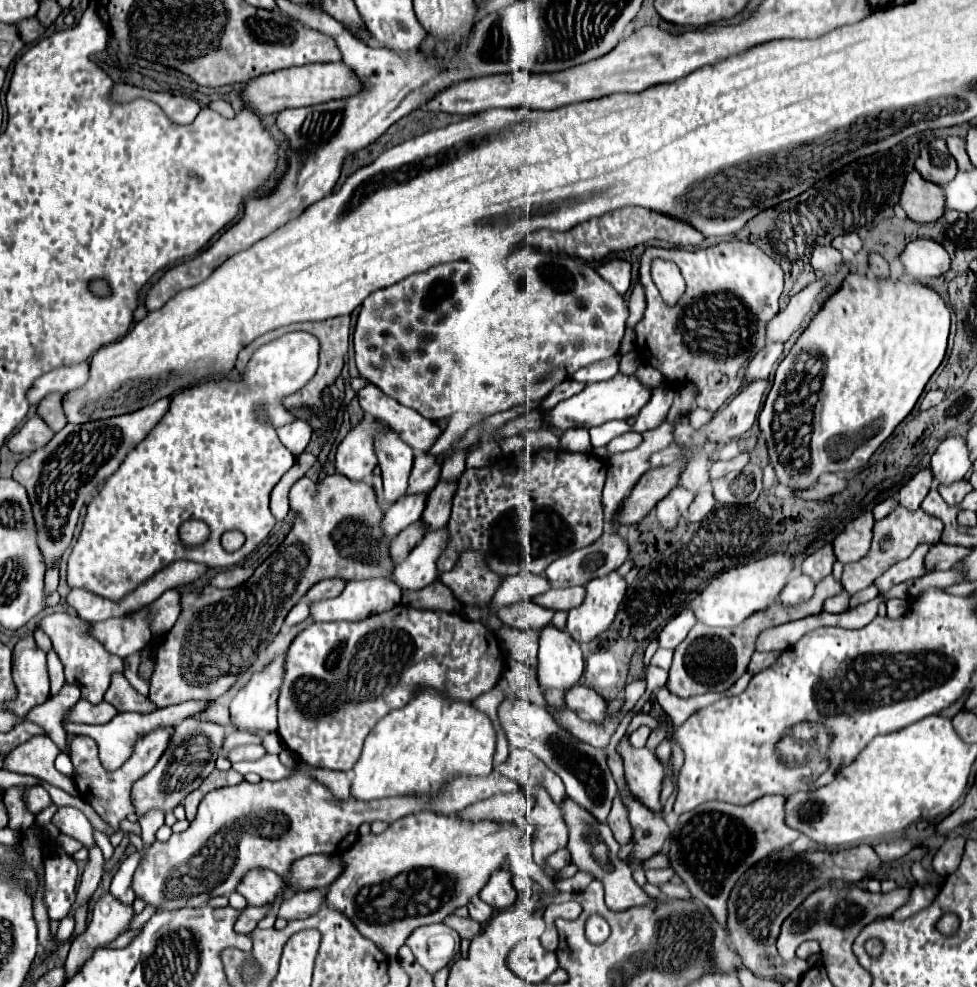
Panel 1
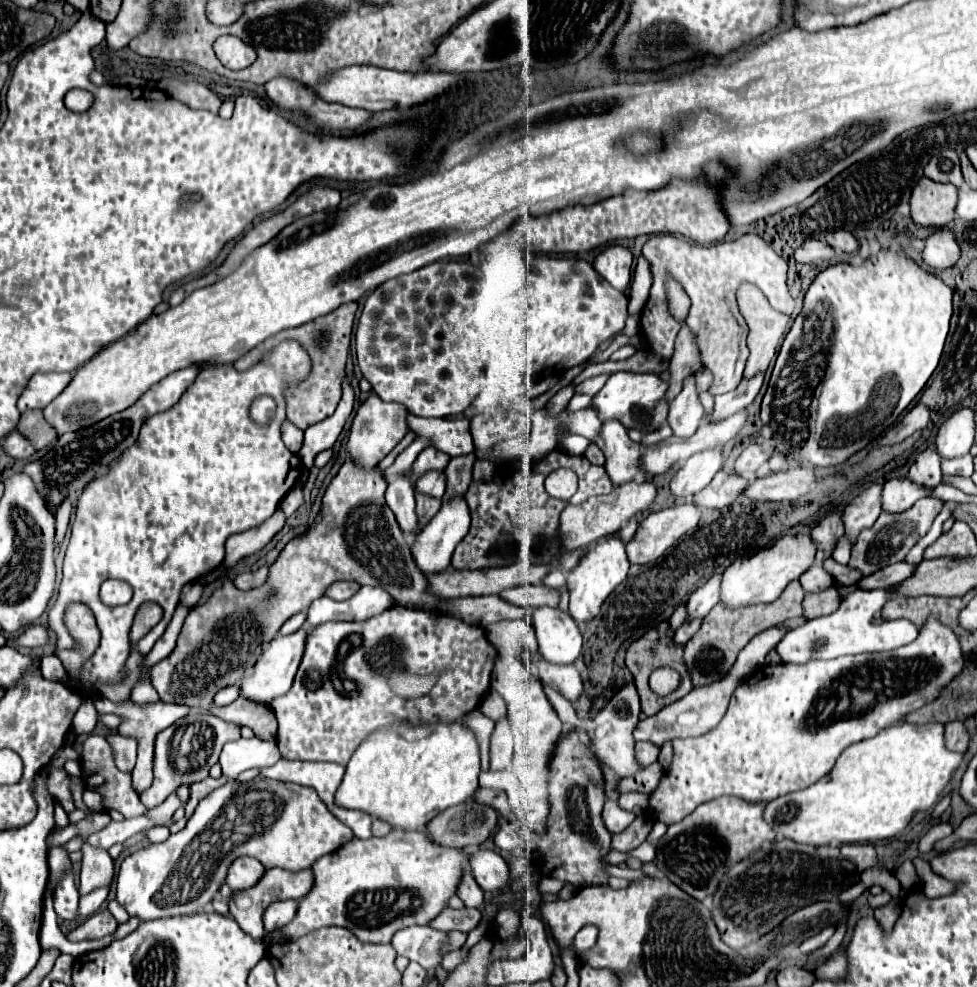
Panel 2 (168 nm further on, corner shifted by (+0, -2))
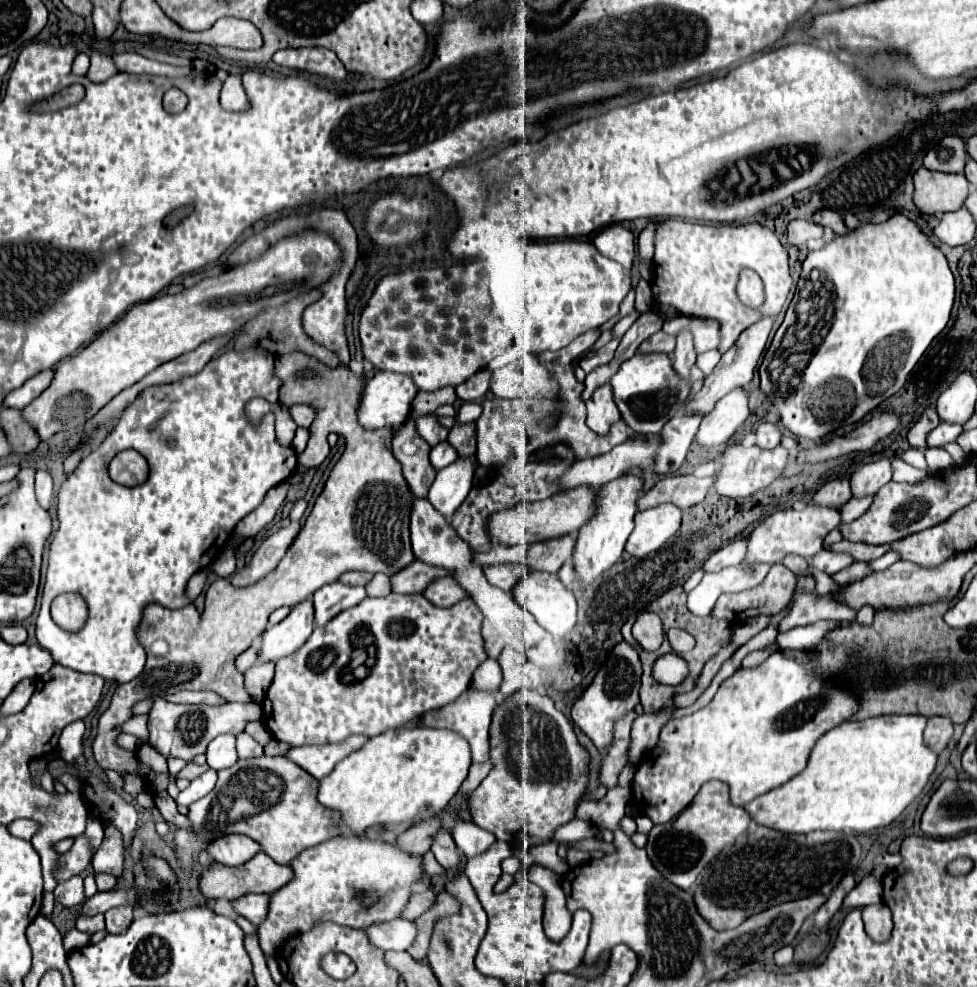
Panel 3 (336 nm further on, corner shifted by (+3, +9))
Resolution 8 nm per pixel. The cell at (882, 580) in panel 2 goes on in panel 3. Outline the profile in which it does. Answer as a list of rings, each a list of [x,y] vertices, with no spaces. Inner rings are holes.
[[[855,563],[855,565],[849,565],[847,569],[839,571],[833,575],[835,581],[839,581],[841,585],[849,585],[849,583],[855,583],[855,581],[861,581],[863,577],[871,575],[873,569],[869,567],[869,563]]]

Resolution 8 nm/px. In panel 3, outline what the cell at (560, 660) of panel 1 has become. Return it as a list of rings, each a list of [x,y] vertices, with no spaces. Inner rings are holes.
[[[535,571],[535,577],[527,577],[527,581],[523,581],[523,585],[519,585],[519,589],[515,589],[513,597],[523,609],[527,609],[535,617],[535,621],[545,631],[549,631],[555,637],[565,637],[577,625],[575,597],[567,587],[563,587],[563,583],[557,579],[555,573],[539,573],[539,571]]]

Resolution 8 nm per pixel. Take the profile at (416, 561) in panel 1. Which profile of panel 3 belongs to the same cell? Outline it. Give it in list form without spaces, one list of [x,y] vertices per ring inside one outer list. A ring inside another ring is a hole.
[[[471,457],[471,461],[457,459],[447,469],[441,469],[437,473],[437,479],[429,489],[429,497],[427,497],[429,503],[447,521],[451,521],[451,517],[461,507],[461,503],[465,501],[465,497],[473,485],[475,469],[471,469],[471,465],[477,465],[475,457]]]

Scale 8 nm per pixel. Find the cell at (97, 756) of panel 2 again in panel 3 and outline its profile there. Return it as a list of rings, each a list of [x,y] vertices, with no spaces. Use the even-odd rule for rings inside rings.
[[[121,733],[117,739],[115,739],[115,743],[117,743],[117,747],[121,747],[121,749],[129,749],[129,751],[137,751],[139,747],[141,747],[141,739],[137,739],[135,735],[127,735],[127,733]]]

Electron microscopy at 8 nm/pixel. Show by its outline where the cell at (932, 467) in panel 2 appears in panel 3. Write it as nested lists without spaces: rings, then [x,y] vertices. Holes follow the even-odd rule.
[[[929,407],[929,409],[923,413],[923,417],[911,427],[911,431],[909,431],[909,435],[907,435],[911,447],[913,447],[913,449],[921,449],[921,451],[927,449],[927,435],[929,435],[937,425],[939,425],[939,417],[937,417],[935,409]]]

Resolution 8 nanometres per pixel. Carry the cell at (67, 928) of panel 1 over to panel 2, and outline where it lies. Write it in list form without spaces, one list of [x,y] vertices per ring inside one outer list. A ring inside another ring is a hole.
[[[98,888],[98,890],[92,890],[88,894],[84,894],[80,898],[80,908],[78,908],[78,918],[88,918],[92,916],[94,912],[98,912],[98,908],[104,904],[108,896],[108,888]]]

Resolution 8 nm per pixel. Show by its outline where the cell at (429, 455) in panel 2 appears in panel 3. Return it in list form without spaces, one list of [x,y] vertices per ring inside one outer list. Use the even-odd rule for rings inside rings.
[[[433,415],[419,417],[419,419],[415,421],[415,425],[417,425],[417,433],[419,433],[431,447],[447,441],[447,433],[449,433],[449,431],[447,431],[445,427],[441,427],[441,425],[435,421]]]

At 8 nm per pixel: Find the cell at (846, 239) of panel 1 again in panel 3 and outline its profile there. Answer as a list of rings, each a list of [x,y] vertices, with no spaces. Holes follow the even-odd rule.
[[[819,211],[813,215],[813,221],[817,225],[823,225],[823,227],[831,227],[837,235],[847,235],[847,227],[843,223],[842,215],[835,213],[835,211]]]

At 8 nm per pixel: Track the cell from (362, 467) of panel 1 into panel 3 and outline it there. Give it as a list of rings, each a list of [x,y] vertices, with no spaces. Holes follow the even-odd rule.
[[[375,373],[361,395],[361,403],[359,403],[359,425],[367,431],[373,429],[397,429],[399,425],[405,423],[405,419],[409,417],[411,411],[411,401],[415,399],[417,389],[413,385],[413,381],[407,375],[401,373]]]

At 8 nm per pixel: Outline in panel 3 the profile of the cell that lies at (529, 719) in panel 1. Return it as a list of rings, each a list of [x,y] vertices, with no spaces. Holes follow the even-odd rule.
[[[487,659],[479,669],[475,669],[473,673],[473,687],[479,691],[497,691],[501,687],[503,675],[501,675],[501,667],[495,659]]]

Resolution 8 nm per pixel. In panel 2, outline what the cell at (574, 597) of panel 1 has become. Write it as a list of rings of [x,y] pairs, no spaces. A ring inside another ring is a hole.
[[[534,584],[508,588],[506,592],[502,592],[500,598],[510,604],[526,608],[528,612],[532,612],[538,606],[558,606],[558,590],[548,586],[534,586]]]

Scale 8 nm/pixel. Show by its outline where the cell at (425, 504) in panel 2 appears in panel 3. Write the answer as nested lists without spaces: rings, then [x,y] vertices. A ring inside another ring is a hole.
[[[407,419],[393,433],[393,455],[403,467],[403,477],[411,493],[419,499],[425,499],[429,487],[435,481],[437,471],[429,463],[431,447],[415,433],[415,421]]]

